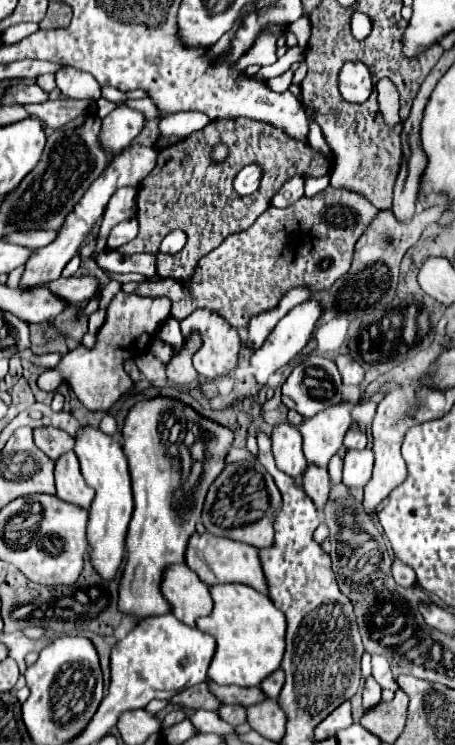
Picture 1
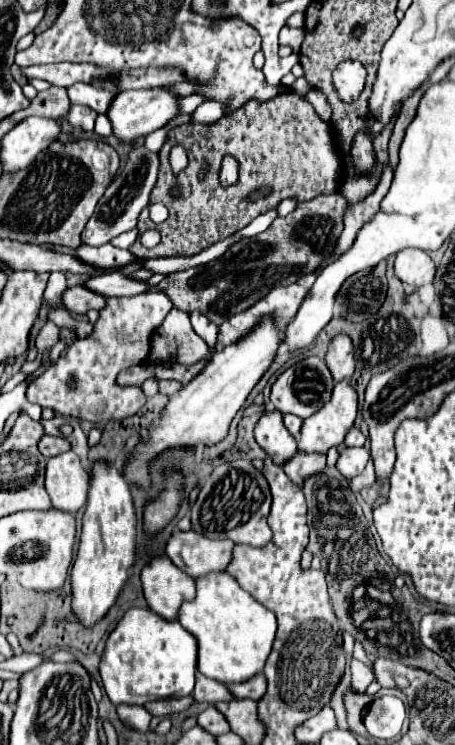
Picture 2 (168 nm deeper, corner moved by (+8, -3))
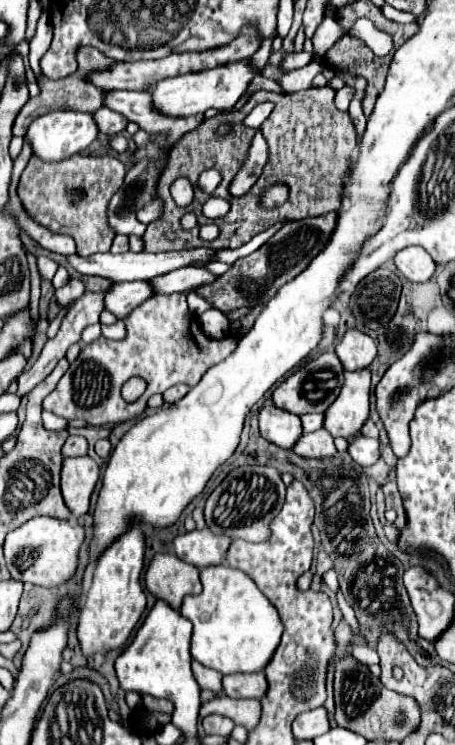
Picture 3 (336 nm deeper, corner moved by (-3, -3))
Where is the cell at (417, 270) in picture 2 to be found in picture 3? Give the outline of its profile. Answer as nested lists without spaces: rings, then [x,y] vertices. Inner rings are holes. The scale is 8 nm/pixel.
[[[405,247],[395,255],[397,269],[413,283],[429,281],[435,273],[435,261],[423,247]]]

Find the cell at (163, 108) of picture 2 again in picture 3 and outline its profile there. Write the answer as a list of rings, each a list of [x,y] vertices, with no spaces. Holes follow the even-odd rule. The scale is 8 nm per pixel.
[[[245,59],[245,61],[229,63],[211,71],[187,73],[187,75],[179,75],[177,79],[165,79],[163,83],[157,83],[153,89],[153,107],[159,115],[165,115],[165,117],[191,117],[191,115],[205,113],[211,107],[229,109],[245,93],[253,75],[255,71],[249,67],[249,59]]]

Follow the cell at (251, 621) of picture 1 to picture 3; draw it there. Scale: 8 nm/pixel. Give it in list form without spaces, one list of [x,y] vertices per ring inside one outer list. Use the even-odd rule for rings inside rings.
[[[227,565],[219,567],[205,567],[201,569],[201,583],[203,591],[199,595],[187,595],[183,599],[181,615],[193,623],[193,637],[191,637],[191,655],[205,667],[211,667],[223,675],[231,673],[259,673],[267,667],[277,645],[281,641],[283,623],[273,603],[259,591],[249,575],[239,569],[231,569]]]

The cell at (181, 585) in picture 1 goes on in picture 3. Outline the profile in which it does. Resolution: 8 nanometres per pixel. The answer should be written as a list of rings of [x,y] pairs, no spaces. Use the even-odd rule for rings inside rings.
[[[159,553],[151,559],[145,585],[151,595],[169,603],[175,611],[181,609],[185,595],[199,595],[201,591],[199,569],[169,553]]]

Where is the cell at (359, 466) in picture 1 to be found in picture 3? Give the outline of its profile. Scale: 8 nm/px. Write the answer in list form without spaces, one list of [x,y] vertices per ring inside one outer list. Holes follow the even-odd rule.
[[[357,435],[349,445],[349,455],[361,467],[375,465],[377,459],[379,459],[379,441],[377,439],[367,439],[363,435]]]

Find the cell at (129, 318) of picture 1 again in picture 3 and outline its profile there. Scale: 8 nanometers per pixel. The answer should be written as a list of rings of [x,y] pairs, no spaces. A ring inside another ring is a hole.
[[[185,293],[153,295],[125,317],[125,339],[109,341],[99,337],[97,341],[85,345],[77,361],[45,397],[43,409],[63,419],[83,419],[93,427],[115,425],[143,415],[147,409],[147,399],[155,393],[163,393],[177,383],[185,383],[189,387],[197,385],[207,369],[231,355],[237,337],[227,335],[211,341],[207,335],[203,335],[197,319],[187,307],[185,297]],[[105,375],[109,377],[109,383],[105,383]],[[135,375],[147,381],[147,391],[137,401],[127,403],[121,397],[121,385]]]

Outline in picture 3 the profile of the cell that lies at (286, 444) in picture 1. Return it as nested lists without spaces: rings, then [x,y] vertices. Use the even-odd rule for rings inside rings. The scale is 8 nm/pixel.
[[[263,407],[259,413],[259,431],[269,443],[291,449],[301,437],[301,419],[279,407]]]

